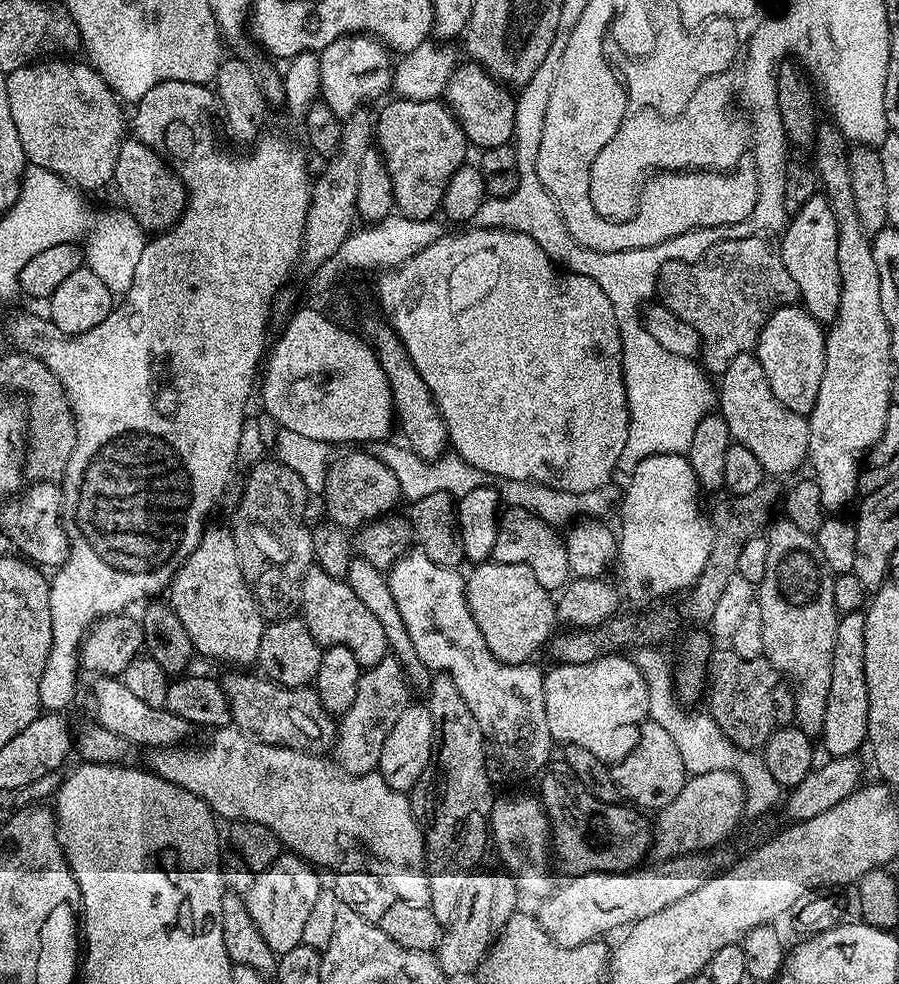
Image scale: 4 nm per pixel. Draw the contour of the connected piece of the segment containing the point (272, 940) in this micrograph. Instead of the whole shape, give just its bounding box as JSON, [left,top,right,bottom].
[243,854,322,957]

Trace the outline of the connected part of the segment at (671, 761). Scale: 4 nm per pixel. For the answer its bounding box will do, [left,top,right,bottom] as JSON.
[611,718,690,810]

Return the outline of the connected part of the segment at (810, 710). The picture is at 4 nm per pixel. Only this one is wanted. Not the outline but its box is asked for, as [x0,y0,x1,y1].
[758,518,838,738]

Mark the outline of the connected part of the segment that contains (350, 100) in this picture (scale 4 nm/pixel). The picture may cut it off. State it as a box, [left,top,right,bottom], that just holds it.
[318,34,394,118]

